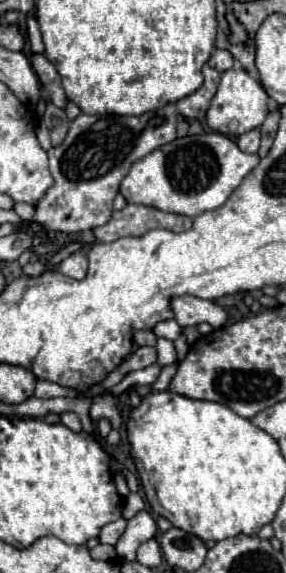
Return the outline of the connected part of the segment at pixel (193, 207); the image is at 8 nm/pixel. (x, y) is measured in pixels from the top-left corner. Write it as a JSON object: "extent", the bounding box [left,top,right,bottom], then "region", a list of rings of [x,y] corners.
{"extent":[119,132,257,218],"region":[[[205,132],[199,136],[185,136],[135,162],[129,174],[123,178],[119,192],[127,202],[195,218],[201,212],[215,210],[225,204],[231,192],[257,164],[257,154],[241,152],[237,144],[223,134]]]}

